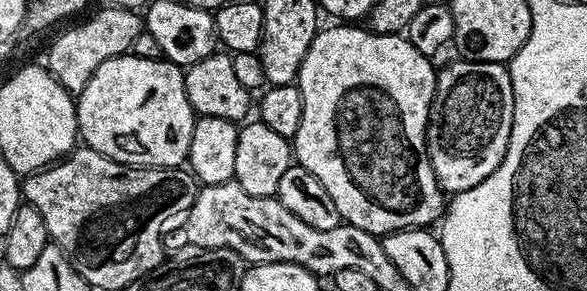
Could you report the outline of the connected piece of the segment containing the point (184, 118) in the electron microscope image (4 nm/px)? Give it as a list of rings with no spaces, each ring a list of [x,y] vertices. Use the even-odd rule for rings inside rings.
[[[132,55],[107,59],[99,66],[99,71],[91,75],[76,102],[79,137],[88,148],[99,151],[120,165],[171,169],[186,164],[195,114],[187,99],[182,66],[164,59],[152,61]]]

